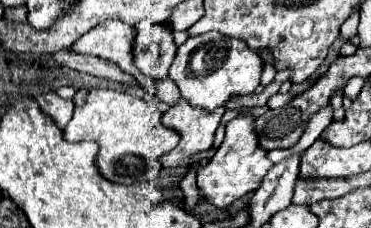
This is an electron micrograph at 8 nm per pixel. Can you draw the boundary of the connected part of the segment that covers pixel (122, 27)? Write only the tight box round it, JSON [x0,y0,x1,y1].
[70,20,152,86]

